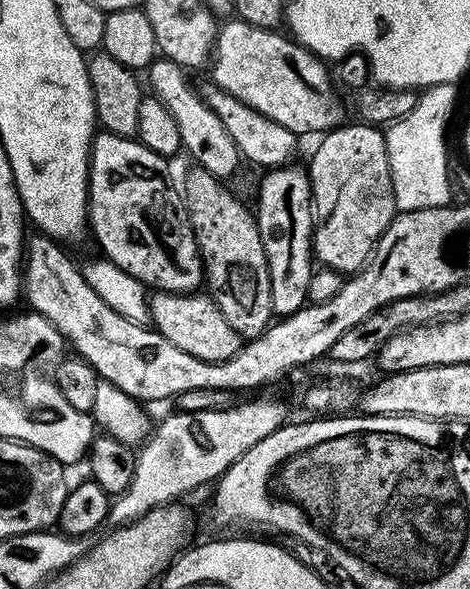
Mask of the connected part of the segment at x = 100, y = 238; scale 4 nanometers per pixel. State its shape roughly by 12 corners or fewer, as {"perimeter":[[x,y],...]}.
{"perimeter":[[98,131],[87,228],[150,289],[196,293],[201,252],[166,157]]}

